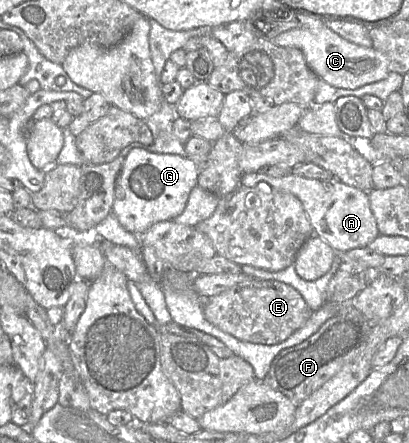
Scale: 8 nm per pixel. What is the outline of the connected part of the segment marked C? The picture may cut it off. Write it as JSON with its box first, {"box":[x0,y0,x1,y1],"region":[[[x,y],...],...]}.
{"box":[271,24,390,89],"region":[[[326,24],[318,28],[291,29],[271,41],[277,46],[301,50],[307,65],[320,80],[337,88],[357,89],[384,79],[390,72],[388,59],[383,53],[373,47],[362,47],[342,38]]]}

